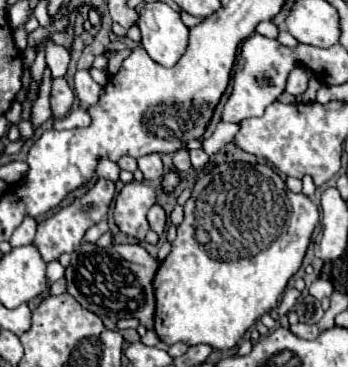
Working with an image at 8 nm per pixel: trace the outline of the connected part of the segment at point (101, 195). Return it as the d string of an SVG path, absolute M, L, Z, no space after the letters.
M98 179L98 183L86 191L86 195L74 199L72 205L66 205L62 207L60 211L56 211L54 215L50 215L46 221L40 221L38 223L38 231L36 231L36 239L34 239L34 245L36 249L40 251L40 257L50 263L50 261L56 261L62 253L74 253L78 247L80 247L80 241L84 237L84 233L100 223L108 209L110 209L110 203L114 199L114 183L112 181L106 181L106 179Z

